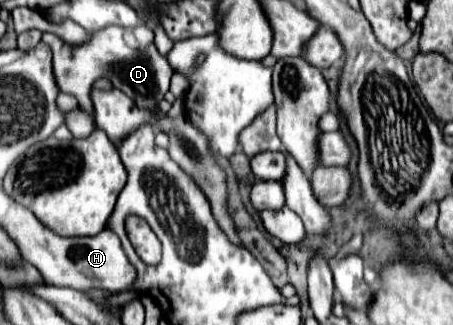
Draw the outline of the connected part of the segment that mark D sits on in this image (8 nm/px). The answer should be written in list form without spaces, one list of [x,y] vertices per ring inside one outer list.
[[[108,25],[92,33],[88,43],[68,45],[54,33],[44,33],[42,41],[52,49],[54,55],[54,79],[62,93],[70,93],[78,99],[80,107],[88,113],[94,112],[90,99],[92,83],[100,77],[112,81],[112,85],[132,97],[140,107],[156,107],[156,103],[164,97],[170,87],[172,67],[154,47],[154,29],[148,25],[138,27],[118,27]]]

